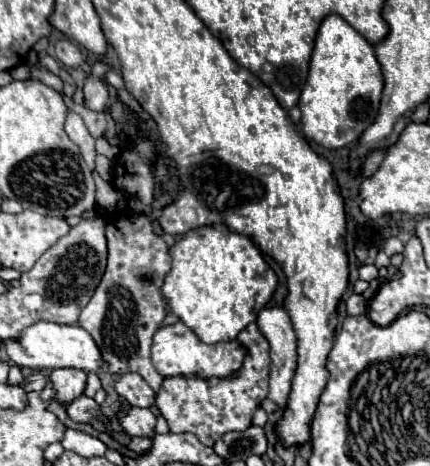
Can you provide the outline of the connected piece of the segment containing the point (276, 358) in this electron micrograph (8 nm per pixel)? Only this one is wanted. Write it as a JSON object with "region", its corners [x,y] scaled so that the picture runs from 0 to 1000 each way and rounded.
{"region":[[[616,659],[598,676],[598,697],[630,745],[630,800],[626,800],[626,856],[653,878],[667,869],[677,843],[677,813],[686,800],[686,710],[672,676],[653,659]]]}

